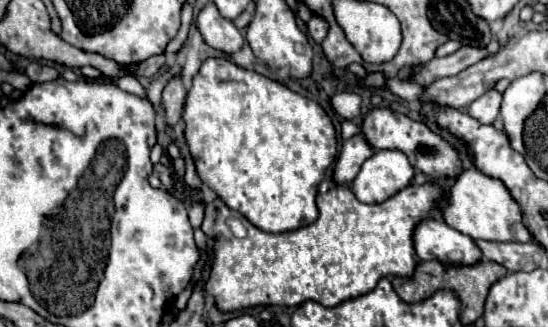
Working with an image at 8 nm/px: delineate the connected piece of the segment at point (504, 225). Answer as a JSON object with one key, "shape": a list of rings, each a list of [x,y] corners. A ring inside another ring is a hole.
{"shape":[[[465,170],[457,176],[453,188],[447,194],[443,208],[445,222],[455,230],[471,236],[473,240],[495,240],[495,242],[529,242],[531,234],[523,224],[523,214],[511,192],[501,180],[495,180],[479,170]]]}

